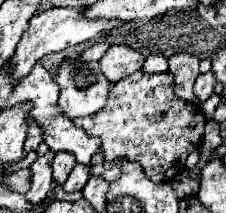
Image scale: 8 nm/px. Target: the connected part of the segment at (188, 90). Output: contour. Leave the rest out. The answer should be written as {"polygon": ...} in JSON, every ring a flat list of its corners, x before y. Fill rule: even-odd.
{"polygon":[[177,53,169,57,169,71,175,75,175,95,197,103,193,97,193,83,199,75,199,59,189,53]]}

